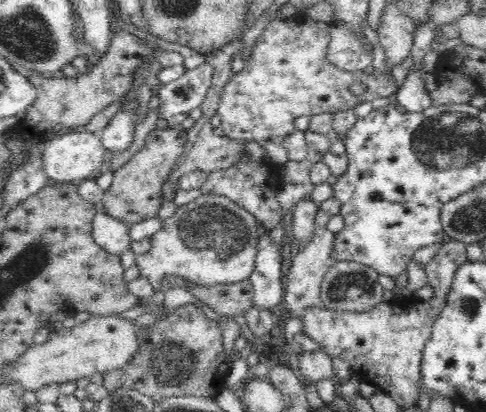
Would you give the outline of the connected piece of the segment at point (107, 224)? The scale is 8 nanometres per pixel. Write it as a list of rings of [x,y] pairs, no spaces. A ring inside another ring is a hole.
[[[96,204],[97,214],[93,219],[93,237],[95,243],[107,253],[122,256],[123,252],[132,250],[130,223],[108,216],[102,204]]]

